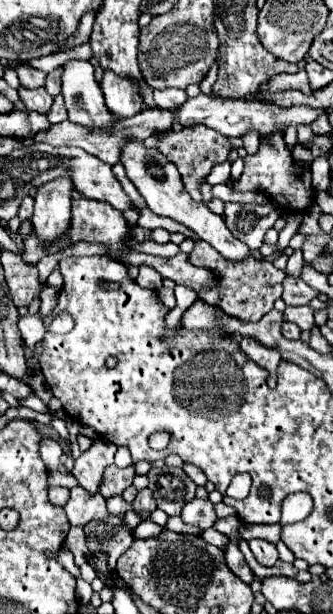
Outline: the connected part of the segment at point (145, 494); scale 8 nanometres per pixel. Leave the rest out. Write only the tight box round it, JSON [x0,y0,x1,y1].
[133,488,157,512]

